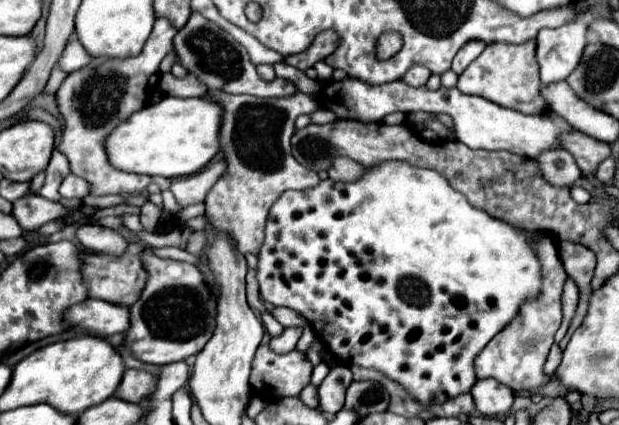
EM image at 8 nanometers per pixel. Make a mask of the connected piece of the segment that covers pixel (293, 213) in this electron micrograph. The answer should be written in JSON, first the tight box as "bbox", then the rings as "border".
{"bbox":[256,161,540,405],"border":[[[388,161],[364,171],[364,175],[356,181],[332,181],[330,177],[320,181],[312,189],[304,191],[284,191],[282,197],[272,205],[268,221],[266,221],[266,237],[258,253],[256,279],[260,285],[260,297],[270,305],[284,305],[296,309],[306,321],[312,325],[316,337],[324,343],[324,347],[344,365],[360,365],[366,369],[376,369],[384,377],[400,383],[412,397],[422,405],[438,405],[460,393],[468,393],[476,383],[474,375],[474,357],[486,343],[502,331],[518,313],[520,303],[532,299],[540,293],[540,263],[522,235],[514,225],[490,217],[486,211],[472,207],[464,195],[454,191],[444,175],[432,169],[412,167],[404,161]]]}

